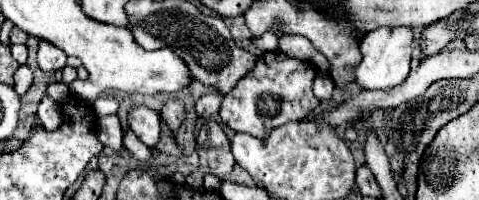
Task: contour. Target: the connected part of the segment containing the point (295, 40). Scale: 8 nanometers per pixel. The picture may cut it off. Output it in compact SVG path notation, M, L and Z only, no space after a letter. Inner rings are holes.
M283 35L283 37L279 37L279 51L285 55L291 55L295 59L303 59L305 63L319 67L321 71L329 71L327 59L311 45L309 39L303 39L299 35L291 35L291 37Z

